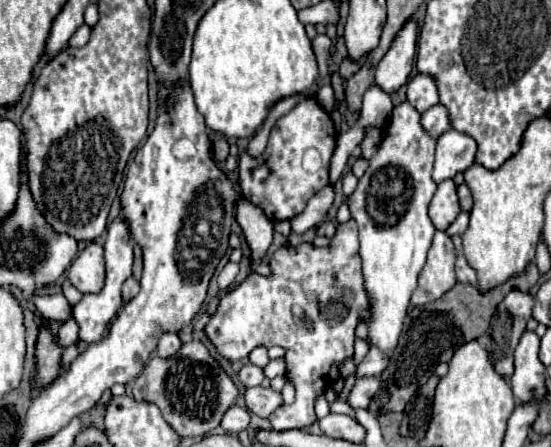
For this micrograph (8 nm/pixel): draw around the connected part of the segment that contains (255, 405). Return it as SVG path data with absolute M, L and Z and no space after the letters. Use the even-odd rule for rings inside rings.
M255 386L255 388L247 388L245 402L253 414L267 418L271 412L275 412L283 404L283 398L281 398L281 392L275 392L263 386Z

